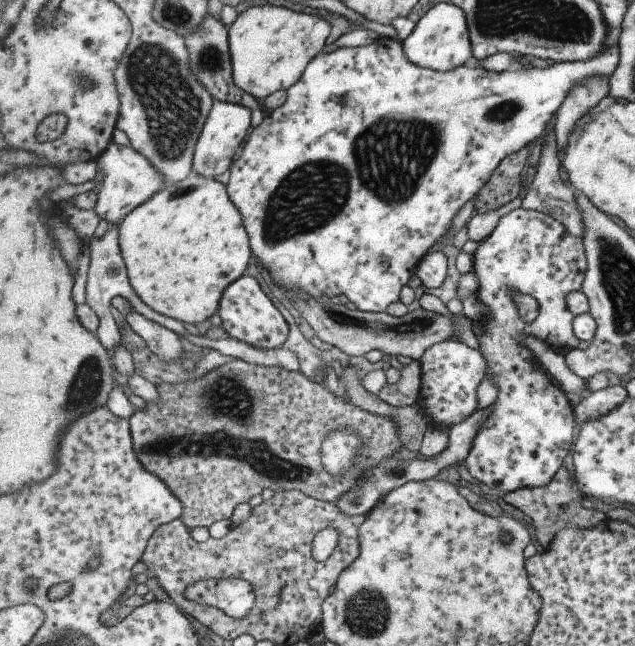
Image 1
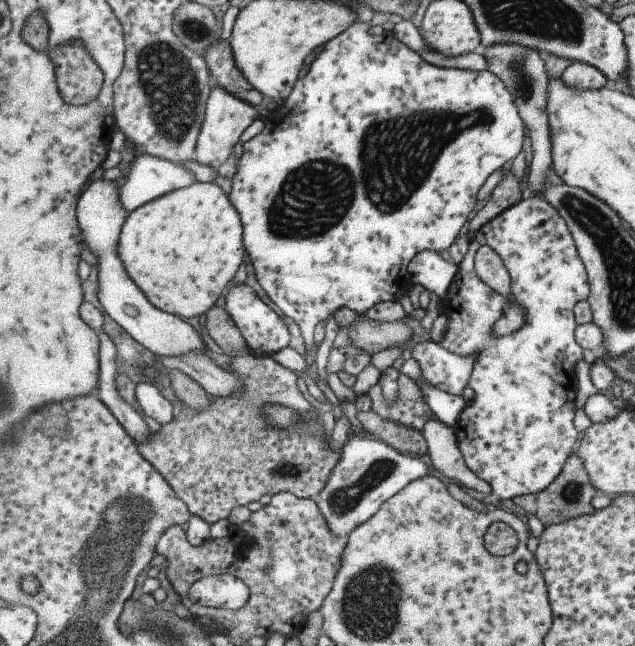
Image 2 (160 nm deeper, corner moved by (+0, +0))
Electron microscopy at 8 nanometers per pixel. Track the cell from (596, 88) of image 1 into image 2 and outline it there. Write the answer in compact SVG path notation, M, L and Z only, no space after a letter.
M585 62L568 63L563 82L573 90L600 90L610 86L607 76L599 68Z

